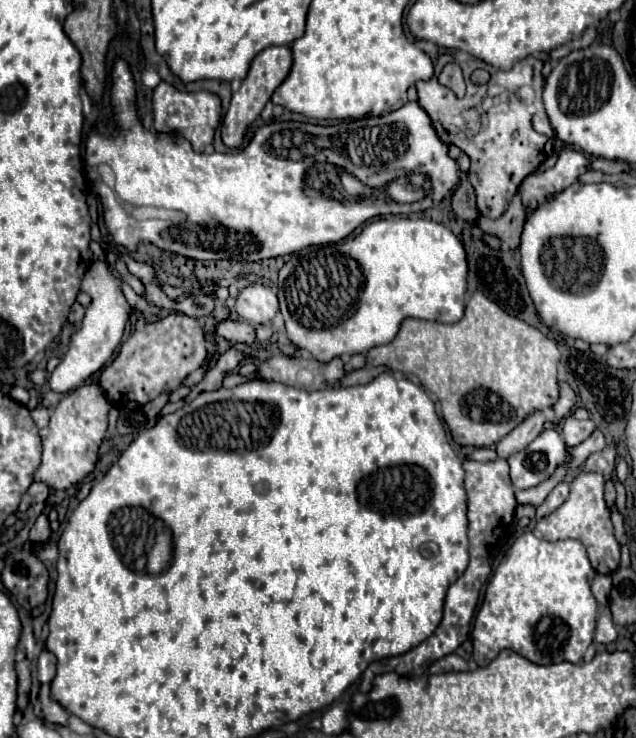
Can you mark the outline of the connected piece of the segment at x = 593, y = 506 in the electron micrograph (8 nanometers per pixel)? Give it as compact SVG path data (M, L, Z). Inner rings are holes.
M580 473L572 485L568 499L550 515L538 521L536 529L540 529L540 535L546 541L560 541L560 539L576 539L580 541L588 557L592 561L592 567L598 573L610 575L618 563L620 563L620 543L614 537L614 527L610 521L610 511L604 503L604 477L602 473Z

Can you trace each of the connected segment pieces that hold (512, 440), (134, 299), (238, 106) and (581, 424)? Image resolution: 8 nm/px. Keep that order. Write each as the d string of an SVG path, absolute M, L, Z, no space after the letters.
M542 411L532 413L524 423L520 423L514 431L510 431L498 445L496 445L496 453L502 459L508 459L510 455L518 453L520 449L524 449L528 443L532 443L540 431L544 429L546 423L546 415Z
M122 283L122 293L124 293L124 297L126 297L126 301L132 305L132 309L142 309L142 311L158 311L154 305L150 305L150 303L146 303L144 299L140 299L134 291L132 291L132 287L128 285L128 283Z
M266 47L260 55L254 57L248 75L242 81L242 87L232 95L230 109L224 115L224 121L222 121L222 141L224 141L224 145L242 147L248 127L260 117L264 105L270 101L276 87L288 77L290 67L292 67L292 51L290 51L290 47Z
M568 417L564 421L564 427L562 427L562 437L564 437L568 447L576 447L582 441L586 441L594 433L594 429L596 429L596 423L592 419L576 421L574 417Z

